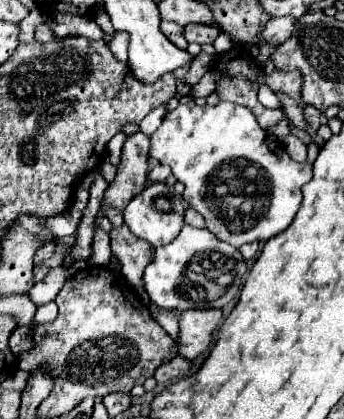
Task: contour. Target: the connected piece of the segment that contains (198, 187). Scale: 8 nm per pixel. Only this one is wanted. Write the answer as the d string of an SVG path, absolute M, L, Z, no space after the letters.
M195 102L179 104L167 112L163 124L153 132L149 154L161 164L171 166L173 176L185 184L185 202L205 218L207 228L217 234L219 240L235 248L249 242L263 244L283 232L299 210L301 186L311 180L311 166L307 162L295 162L277 140L267 136L251 110L231 102L219 102L215 106L199 106Z

